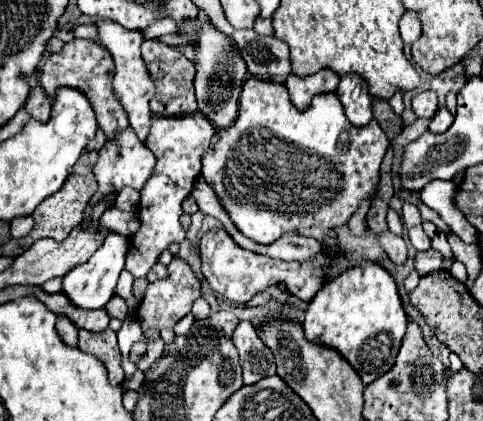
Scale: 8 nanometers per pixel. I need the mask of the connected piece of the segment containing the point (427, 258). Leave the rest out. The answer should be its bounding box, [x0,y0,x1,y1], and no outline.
[414,249,440,275]

